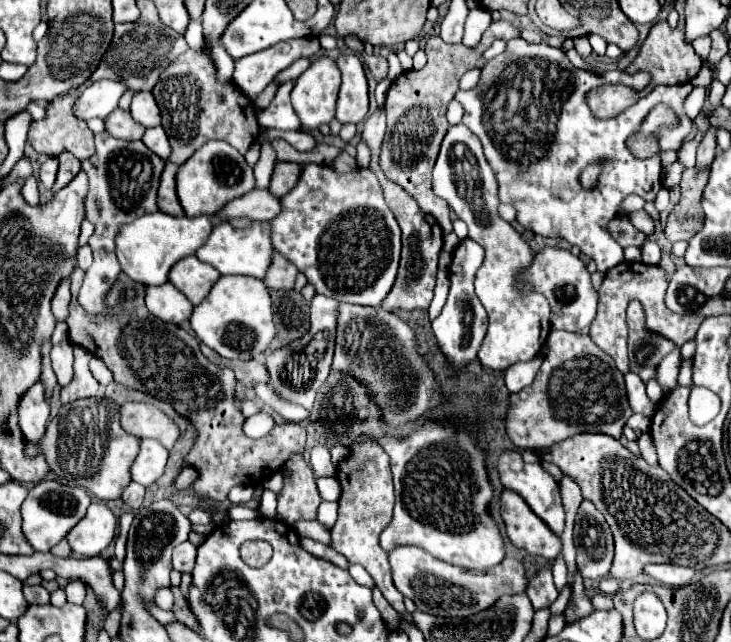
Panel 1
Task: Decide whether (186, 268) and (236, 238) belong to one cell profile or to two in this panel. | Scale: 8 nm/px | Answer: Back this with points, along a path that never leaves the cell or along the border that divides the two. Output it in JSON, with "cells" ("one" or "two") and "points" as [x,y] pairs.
{"cells":"two","points":[[195,254],[199,261],[208,263],[209,265],[215,267],[215,269],[219,271],[220,276]]}

